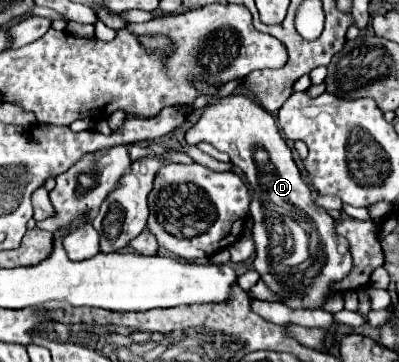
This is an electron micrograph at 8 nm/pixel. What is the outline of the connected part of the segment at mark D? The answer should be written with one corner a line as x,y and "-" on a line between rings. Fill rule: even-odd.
228,95
224,99
212,99
200,119
186,129
186,143
198,145
200,141
210,143
218,151
224,151
230,155
230,163
242,169
246,175
246,181
252,189
252,203
250,203
250,215
254,219
252,235
256,243
256,259
254,269
260,273
260,279
266,283
266,287
282,297
282,303
290,309
322,309
326,299
330,297
332,283
342,281
350,269
352,269
352,255
350,255
350,243
346,237
340,237
336,233
336,221
328,215
328,211
314,203
312,189
304,181
294,155
292,147
286,143
286,139
280,135
278,125
274,117
262,109
256,101
248,99
246,95
-
302,229
306,233
306,253
300,253
300,247
294,247
294,231

